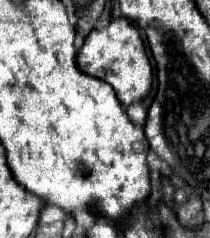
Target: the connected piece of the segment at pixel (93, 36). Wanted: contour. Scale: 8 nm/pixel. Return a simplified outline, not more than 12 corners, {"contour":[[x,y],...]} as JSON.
{"contour":[[113,19],[77,51],[81,73],[109,83],[125,107],[153,73],[137,27]]}

